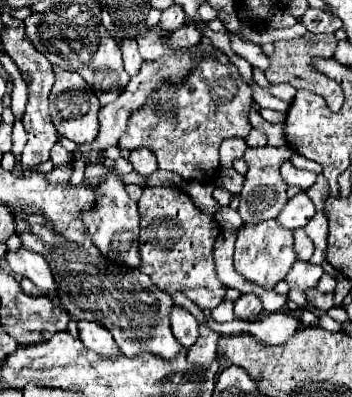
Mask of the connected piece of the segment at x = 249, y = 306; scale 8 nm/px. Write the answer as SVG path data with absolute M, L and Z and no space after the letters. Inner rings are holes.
M254 293L242 295L240 299L234 301L234 315L236 315L236 319L242 319L242 321L256 319L258 315L262 315L262 311L264 311L262 303L260 303L260 299Z

